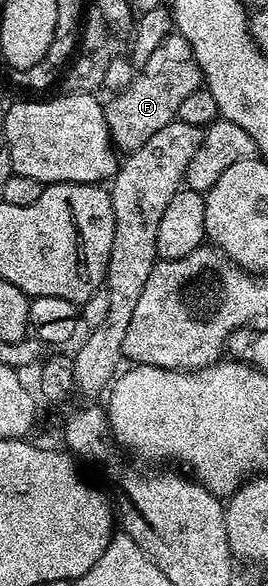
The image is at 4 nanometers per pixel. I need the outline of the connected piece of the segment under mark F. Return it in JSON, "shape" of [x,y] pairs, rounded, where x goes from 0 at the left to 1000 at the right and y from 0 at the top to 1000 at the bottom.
{"shape":[[[642,55],[571,89],[556,109],[425,162],[433,167],[414,176],[396,176],[392,205],[433,258],[485,259],[526,253],[563,232],[601,225],[601,218],[664,203],[675,176],[757,145],[757,119],[731,109],[713,78],[664,55]]]}

